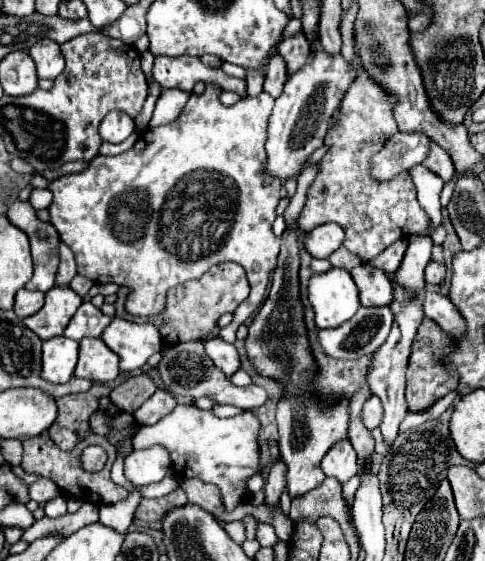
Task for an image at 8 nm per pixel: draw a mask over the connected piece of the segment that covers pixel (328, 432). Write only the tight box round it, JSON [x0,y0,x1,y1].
[247,224,349,498]

